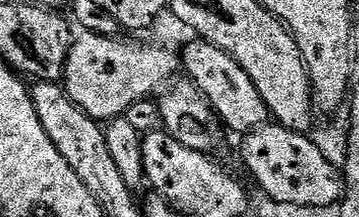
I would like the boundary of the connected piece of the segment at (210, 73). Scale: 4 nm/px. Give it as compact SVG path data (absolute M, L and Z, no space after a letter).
M192 40L185 46L185 51L180 51L179 62L187 73L188 81L196 86L197 91L208 100L213 109L216 121L222 122L229 130L234 130L238 136L244 136L255 130L261 129L270 121L271 115L267 104L263 104L263 96L255 92L255 84L251 84L251 76L227 56L215 44Z

